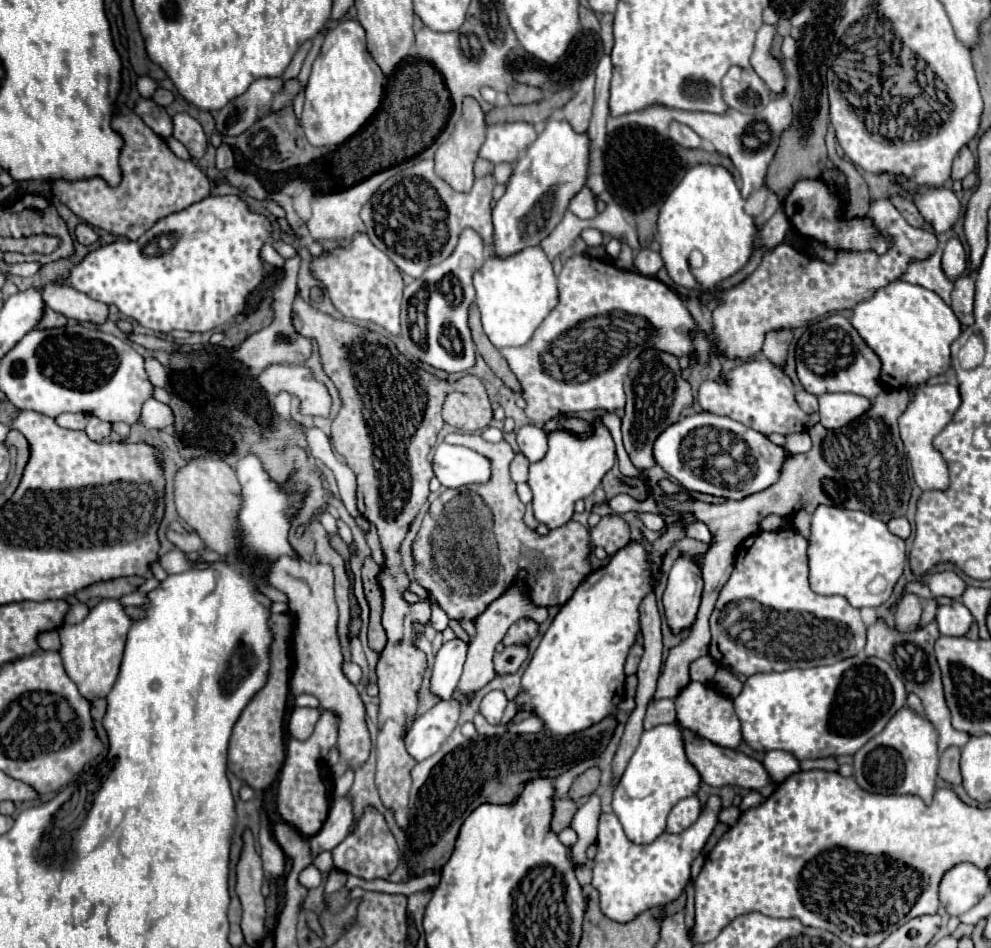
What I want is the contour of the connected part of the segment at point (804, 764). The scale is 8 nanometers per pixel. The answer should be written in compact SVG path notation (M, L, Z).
M834 757L800 761L801 770L820 769L820 770L826 770L826 771L837 771L838 768L839 768L839 765Z

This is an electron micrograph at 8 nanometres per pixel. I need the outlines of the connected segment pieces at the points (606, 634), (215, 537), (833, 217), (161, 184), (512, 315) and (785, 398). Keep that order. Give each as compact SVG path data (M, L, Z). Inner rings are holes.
M630 542L612 556L610 564L593 571L586 582L578 586L568 604L564 604L556 614L552 626L542 636L540 646L532 654L532 660L522 674L520 692L514 698L516 712L534 712L544 722L542 732L546 736L568 736L586 730L588 726L610 716L622 702L626 680L624 662L640 630L638 606L650 590L650 574L652 564L648 562L646 550L640 542Z
M212 456L192 458L174 474L174 504L180 518L194 528L194 532L202 538L202 542L210 550L226 556L234 554L234 548L238 544L236 538L236 516L240 510L238 492L240 486L236 474L220 458Z
M800 180L788 198L784 200L784 210L792 226L810 238L816 238L824 242L828 248L834 250L876 250L878 254L884 254L890 248L890 238L880 236L872 222L866 218L854 218L854 220L840 220L840 200L832 188L828 188L822 180Z
M128 110L128 114L116 112L112 116L112 130L118 132L124 140L124 146L120 152L122 182L118 186L110 186L106 180L102 180L98 176L76 180L76 182L68 182L68 180L52 180L50 182L54 196L62 204L66 204L86 224L98 226L110 234L116 234L116 236L126 236L130 240L138 240L148 228L152 228L156 224L156 220L170 216L174 212L180 212L212 194L212 186L210 186L208 178L204 176L204 172L192 160L176 158L176 154L168 148L168 144L158 134L154 134L134 112L130 112L130 110Z
M528 246L520 250L520 254L512 254L508 258L488 254L472 280L476 288L474 302L482 314L484 332L496 348L524 346L532 338L536 326L558 302L556 276L540 246Z
M766 358L740 364L724 372L718 380L706 380L698 390L698 404L706 412L728 416L762 434L802 432L808 422L808 414L794 400L792 380Z

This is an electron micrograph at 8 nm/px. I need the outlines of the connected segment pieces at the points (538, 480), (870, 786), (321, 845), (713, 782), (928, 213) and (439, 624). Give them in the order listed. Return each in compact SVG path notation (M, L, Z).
M600 418L594 420L594 436L588 440L580 440L578 436L558 430L548 434L548 454L540 460L530 464L530 474L528 474L528 486L532 490L532 508L534 508L534 518L552 528L560 528L566 522L570 522L574 514L574 502L590 496L594 488L600 484L604 474L614 466L616 462L616 450L610 432L598 422Z
M904 706L890 718L886 728L876 738L868 740L854 754L854 778L868 792L874 792L874 794L916 794L926 804L930 804L932 794L936 790L934 782L936 782L936 770L938 770L938 746L936 746L936 742L938 742L938 734L936 734L932 722L928 722L926 718L918 716L908 706Z
M334 796L332 808L328 812L328 820L320 828L320 832L308 840L312 858L316 858L324 850L334 850L348 836L350 824L352 824L352 804L350 804L350 800L346 796L342 796L342 798Z
M682 728L682 740L684 740L684 750L686 750L686 758L688 762L698 770L700 778L710 784L710 786L742 786L742 788L750 788L750 790L758 790L762 796L770 796L772 790L776 788L774 784L770 784L770 778L768 778L768 772L764 770L764 766L746 756L746 754L740 754L740 752L734 752L730 748L722 748L706 738L700 738L698 734L694 734L692 730L686 730Z
M934 188L934 190L920 190L912 194L914 204L922 218L936 230L946 232L954 226L960 214L960 202L952 190Z
M432 602L432 620L430 620L430 624L432 624L432 628L438 630L438 632L442 632L444 628L448 628L448 616L446 616L446 614L440 610L440 606L434 604L434 602Z

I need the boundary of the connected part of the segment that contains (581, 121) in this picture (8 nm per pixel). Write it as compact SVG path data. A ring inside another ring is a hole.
M588 74L576 96L564 106L564 118L572 124L576 132L588 130L592 106L594 106L594 74Z

